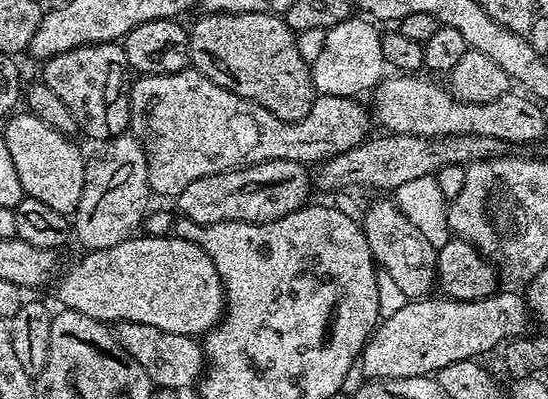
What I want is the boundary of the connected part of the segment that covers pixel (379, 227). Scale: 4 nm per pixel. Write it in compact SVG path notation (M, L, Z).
M395 201L376 202L362 217L362 225L364 235L366 236L366 244L370 244L370 252L372 258L388 273L388 278L401 290L408 300L415 300L431 295L434 287L437 285L438 279L436 276L436 252L437 247L430 244L430 240L426 240L426 236L422 236L422 232L418 232L418 228L414 228L414 224L410 224L410 220L401 214L399 206Z

